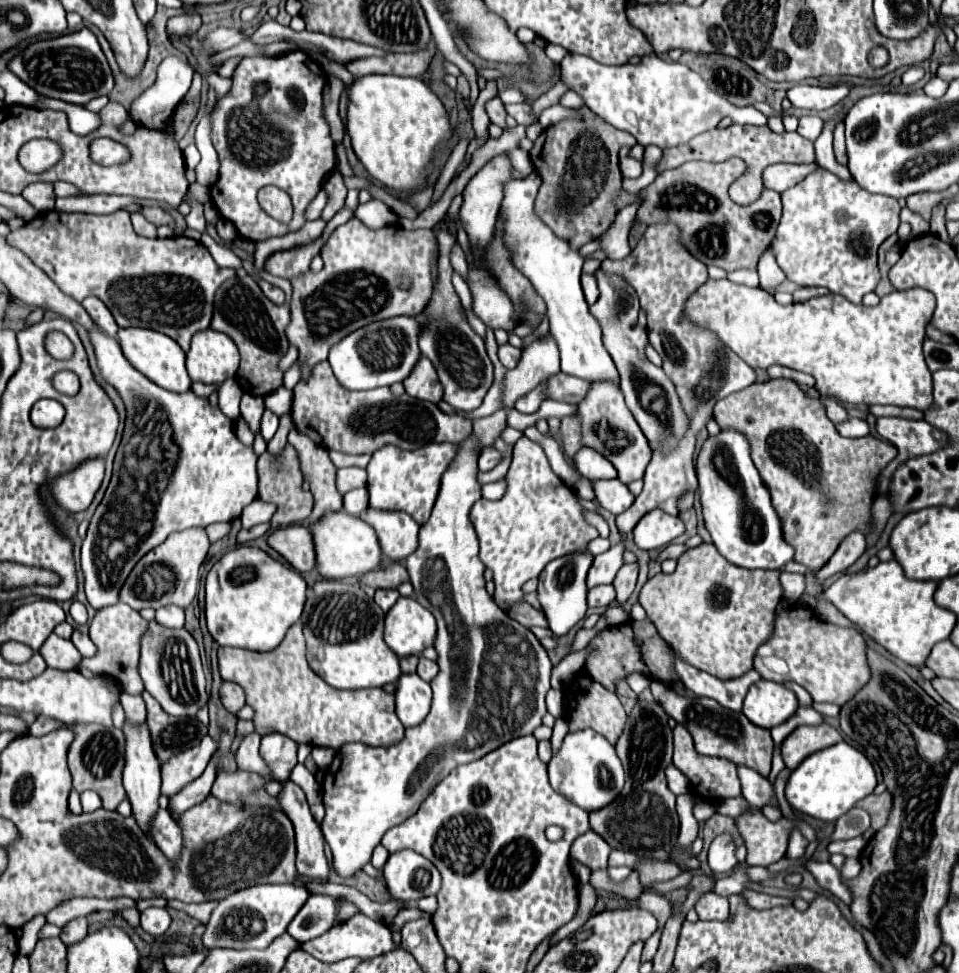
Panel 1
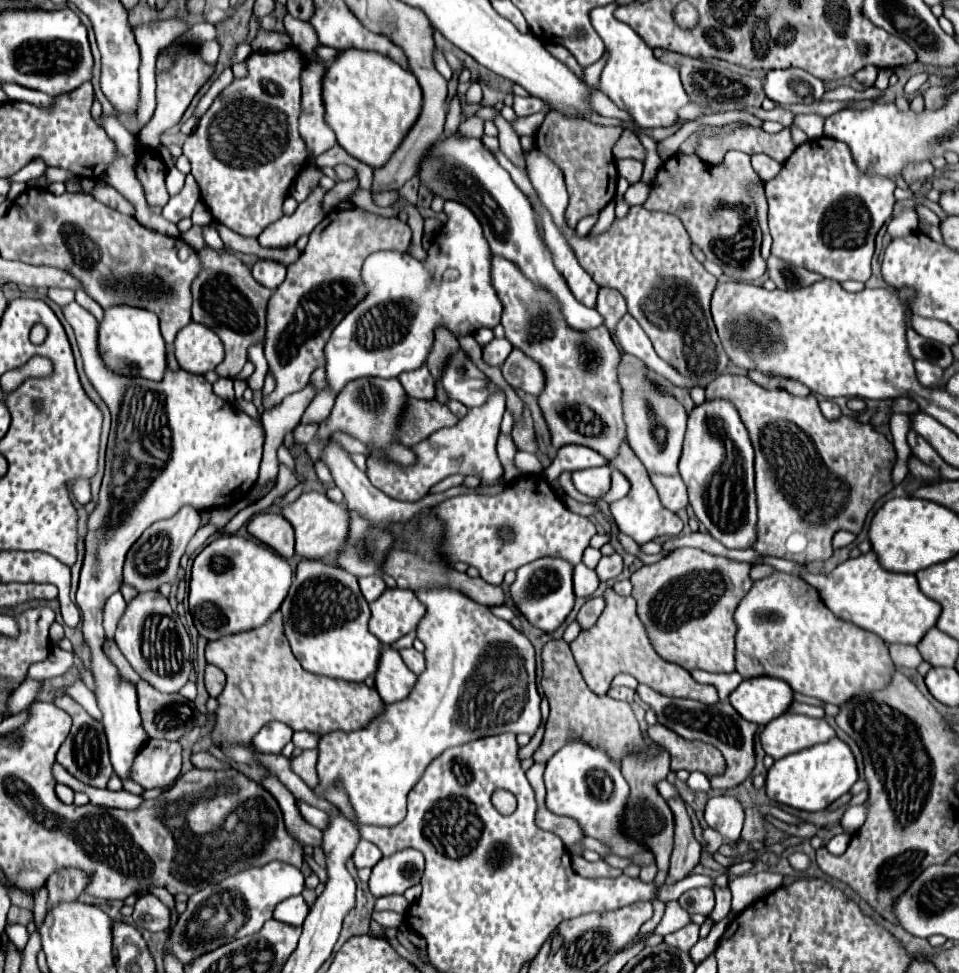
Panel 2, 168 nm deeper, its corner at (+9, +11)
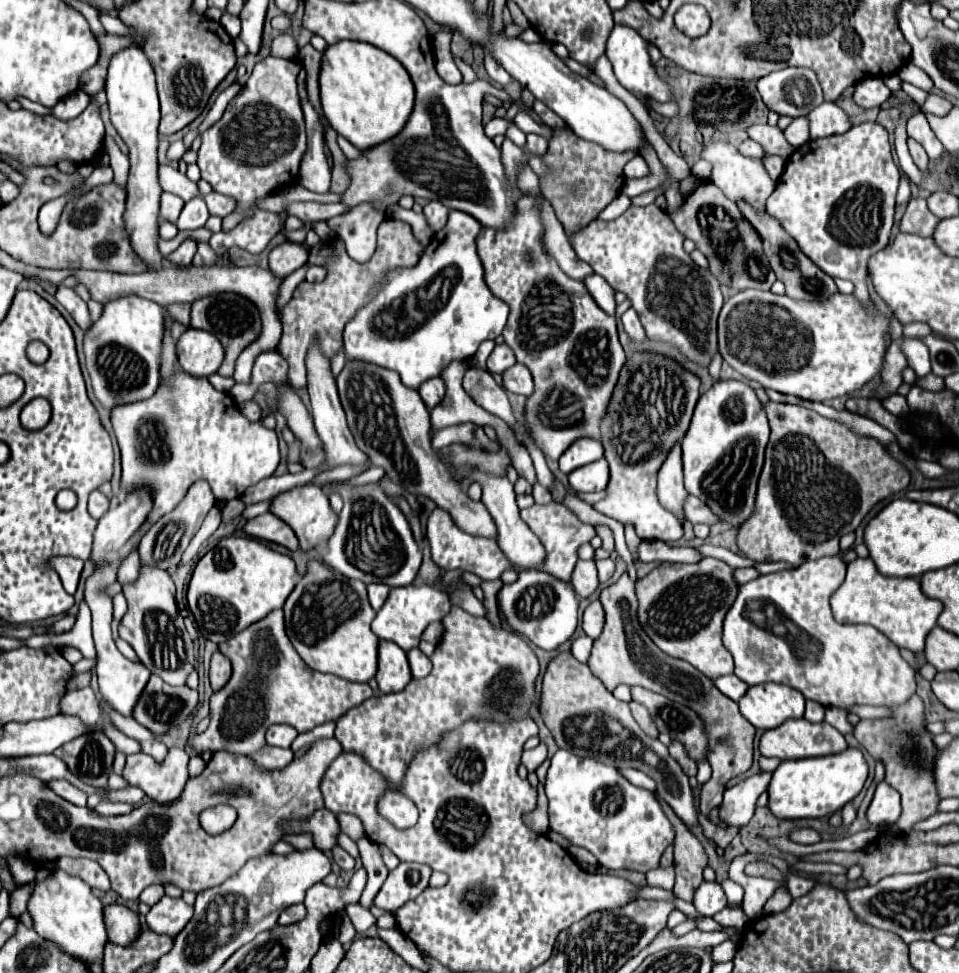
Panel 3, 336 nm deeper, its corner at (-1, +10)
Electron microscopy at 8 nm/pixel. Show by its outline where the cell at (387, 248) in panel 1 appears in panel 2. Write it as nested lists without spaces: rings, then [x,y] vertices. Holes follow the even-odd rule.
[[[333,208],[309,234],[309,244],[297,262],[287,266],[285,282],[273,292],[267,308],[265,358],[277,386],[263,398],[263,408],[279,406],[283,398],[303,390],[317,366],[325,364],[323,346],[333,328],[367,296],[361,280],[365,258],[377,250],[407,252],[411,228],[399,218],[385,218],[363,208]]]

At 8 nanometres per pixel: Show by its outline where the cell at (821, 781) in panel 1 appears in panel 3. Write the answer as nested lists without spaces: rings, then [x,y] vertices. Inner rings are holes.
[[[849,747],[843,753],[827,757],[811,757],[797,761],[781,761],[775,769],[769,793],[769,809],[777,819],[819,819],[839,811],[855,799],[867,779],[867,763],[859,749]]]

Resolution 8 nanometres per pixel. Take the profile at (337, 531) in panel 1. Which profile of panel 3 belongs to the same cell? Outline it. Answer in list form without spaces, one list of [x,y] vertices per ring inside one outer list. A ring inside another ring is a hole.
[[[311,483],[301,485],[301,487],[293,487],[293,489],[287,489],[287,491],[279,493],[279,495],[275,495],[271,499],[269,511],[273,515],[277,515],[279,519],[283,519],[293,529],[293,533],[299,539],[299,547],[303,551],[309,551],[319,541],[329,539],[333,535],[333,531],[335,531],[335,525],[337,525],[337,513],[331,511],[327,493],[321,491],[319,485],[311,485]]]

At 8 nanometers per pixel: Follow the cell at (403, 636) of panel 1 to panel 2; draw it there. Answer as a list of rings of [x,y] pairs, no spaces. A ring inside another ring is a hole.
[[[387,588],[375,602],[371,602],[369,632],[375,634],[383,646],[389,646],[415,630],[423,616],[425,606],[411,590]]]

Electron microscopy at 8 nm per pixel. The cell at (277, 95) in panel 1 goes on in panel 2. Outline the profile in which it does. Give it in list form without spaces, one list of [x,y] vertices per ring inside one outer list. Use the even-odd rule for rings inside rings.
[[[297,48],[281,52],[253,52],[247,60],[247,76],[233,78],[233,82],[215,98],[203,114],[197,130],[185,140],[183,154],[191,162],[201,198],[209,206],[213,218],[241,236],[259,236],[269,224],[283,216],[283,202],[295,176],[309,160],[309,148],[301,138],[297,124],[301,116],[301,70],[305,58]]]

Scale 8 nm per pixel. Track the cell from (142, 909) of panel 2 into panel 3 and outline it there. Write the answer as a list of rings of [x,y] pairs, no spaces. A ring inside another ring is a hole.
[[[165,895],[147,913],[147,925],[155,933],[167,933],[175,937],[177,933],[181,933],[181,929],[189,923],[191,917],[193,917],[191,905],[187,905],[183,899],[173,899]]]

